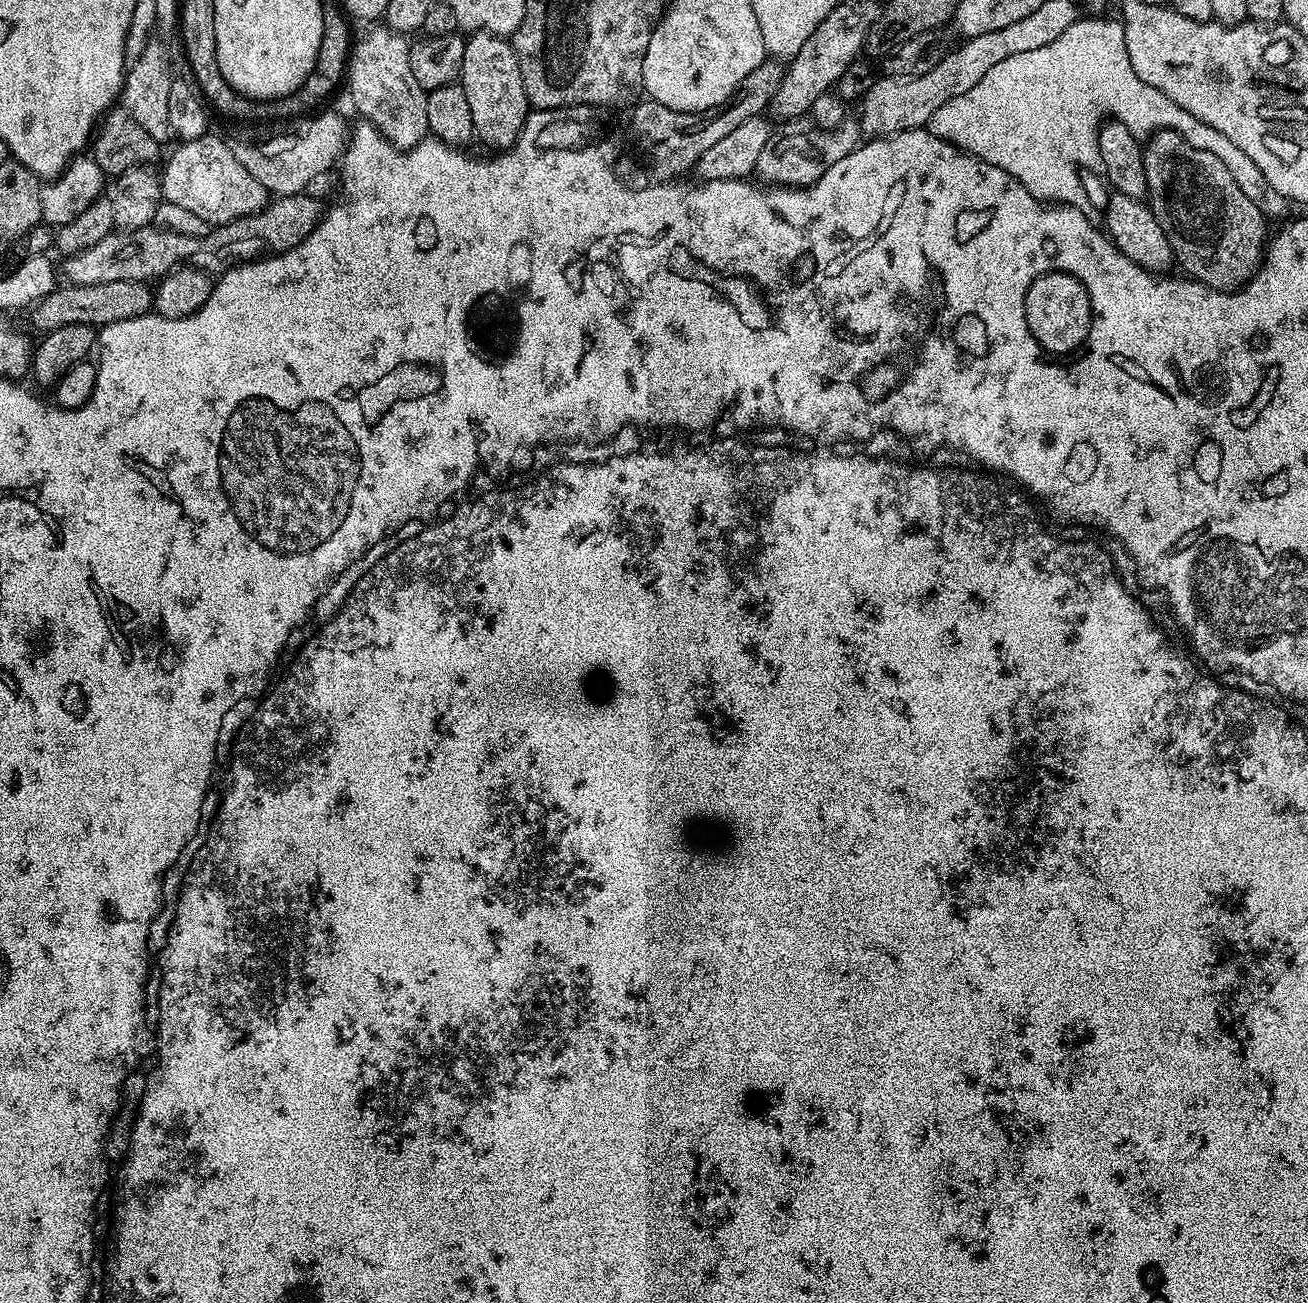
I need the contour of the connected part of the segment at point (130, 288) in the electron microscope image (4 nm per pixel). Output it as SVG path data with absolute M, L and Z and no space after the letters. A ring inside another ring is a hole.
M149 281L138 282L98 282L94 286L85 284L68 284L57 286L46 298L32 305L30 315L37 333L47 334L62 326L90 324L103 326L122 322L130 318L149 315L154 308L154 288Z

